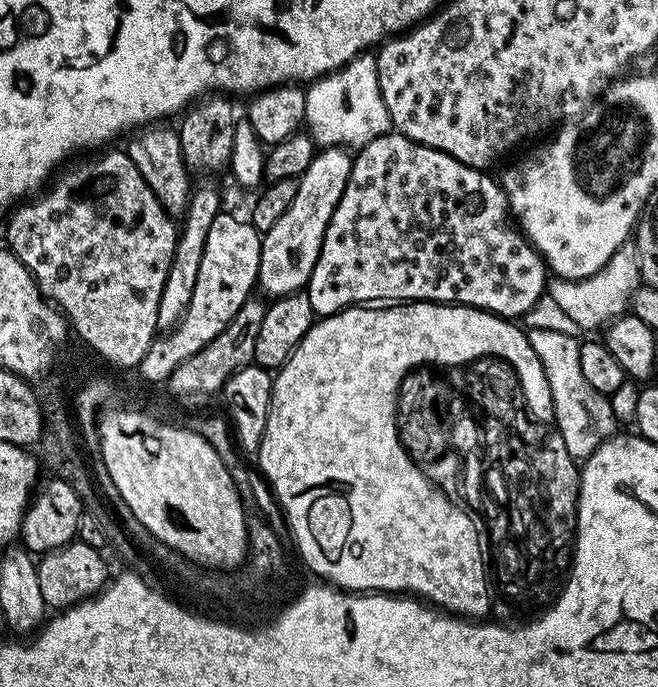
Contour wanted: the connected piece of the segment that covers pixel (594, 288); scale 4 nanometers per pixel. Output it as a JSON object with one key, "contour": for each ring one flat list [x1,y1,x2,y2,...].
{"contour":[[635,243,623,244,594,274,590,274,581,280,549,279,546,289,547,299,556,303,556,308,572,324,580,328,600,328,619,320,629,311,632,295,636,288,641,287,640,267,636,257]]}

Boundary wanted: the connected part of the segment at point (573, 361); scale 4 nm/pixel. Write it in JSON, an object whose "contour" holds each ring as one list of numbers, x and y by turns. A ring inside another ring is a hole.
{"contour":[[536,328,533,332,529,331,527,337,534,354,538,354,538,362,542,362,542,370,546,370,546,382,550,382,555,431,560,433,572,460,586,461,594,450,598,450,598,446,602,446,604,440,617,435,618,421,614,418,608,397,594,390,594,386,590,386,582,375,578,363,579,339,575,340,560,328]]}

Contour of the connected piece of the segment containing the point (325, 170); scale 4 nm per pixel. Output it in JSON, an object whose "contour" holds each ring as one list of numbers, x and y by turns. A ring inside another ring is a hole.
{"contour":[[343,147,320,148,317,151,304,175,299,177,298,194,294,194,290,210,286,210,286,214,282,214,282,218,278,218,278,222,274,222,274,226,263,233,258,266,259,291,269,292,269,297,279,298,301,291,307,285,314,270,314,262,318,262,318,254,322,250,326,226,346,190,353,159,353,153]]}

